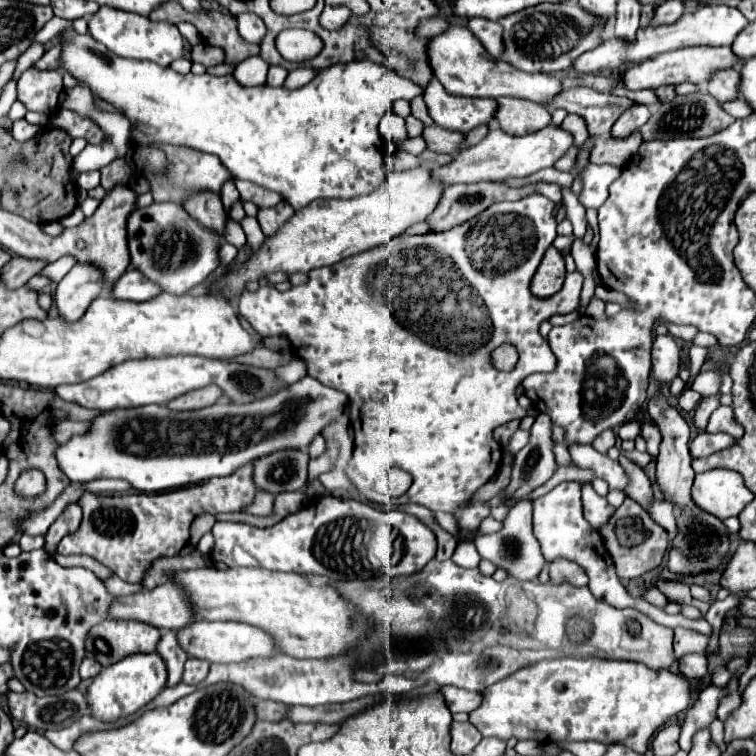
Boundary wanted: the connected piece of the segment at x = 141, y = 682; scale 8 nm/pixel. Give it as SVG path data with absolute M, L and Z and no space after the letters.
M157 652L151 654L133 654L123 658L121 662L103 668L91 682L87 690L87 702L91 706L91 714L99 720L113 722L119 716L129 716L151 702L167 684L165 662Z

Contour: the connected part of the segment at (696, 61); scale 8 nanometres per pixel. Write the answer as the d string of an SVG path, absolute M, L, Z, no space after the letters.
M695 46L695 48L681 48L673 52L657 54L633 68L629 68L621 76L621 84L629 90L643 90L643 88L659 88L665 84L681 84L681 82L693 82L693 84L707 84L711 78L711 72L731 68L737 64L739 58L731 52L729 46Z

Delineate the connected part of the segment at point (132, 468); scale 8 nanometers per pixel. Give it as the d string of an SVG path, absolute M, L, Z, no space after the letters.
M305 376L287 390L281 390L275 396L251 402L245 406L237 404L213 404L201 410L191 412L169 412L167 406L141 406L127 410L111 410L93 420L93 426L83 436L73 436L67 444L61 444L57 450L59 468L71 482L89 482L97 478L123 478L139 492L165 492L197 482L205 482L213 476L233 474L243 464L253 462L259 456L265 456L283 448L301 448L307 450L315 434L319 434L329 422L333 422L349 406L349 398L323 386L313 376Z

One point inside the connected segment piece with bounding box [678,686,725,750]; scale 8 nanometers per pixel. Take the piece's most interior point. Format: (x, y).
(700, 715)

